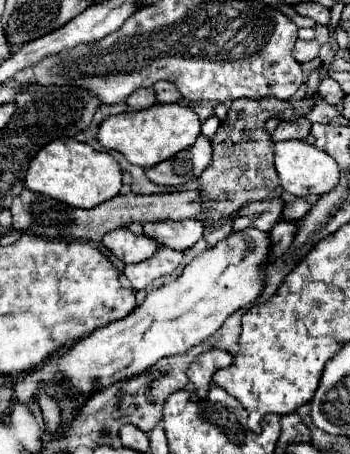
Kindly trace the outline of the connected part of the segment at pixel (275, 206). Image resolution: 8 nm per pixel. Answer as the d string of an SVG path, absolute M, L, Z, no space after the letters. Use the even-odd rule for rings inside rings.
M273 199L273 201L253 201L251 205L245 205L233 217L233 231L243 231L247 227L271 231L271 227L281 217L283 203L285 203L283 199Z

